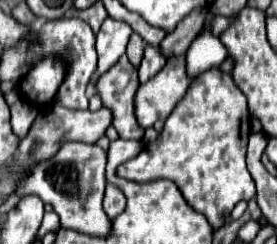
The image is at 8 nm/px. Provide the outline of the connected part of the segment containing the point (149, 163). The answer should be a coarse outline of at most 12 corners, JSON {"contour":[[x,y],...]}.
{"contour":[[204,71],[120,165],[166,177],[212,227],[254,197],[247,99]]}

